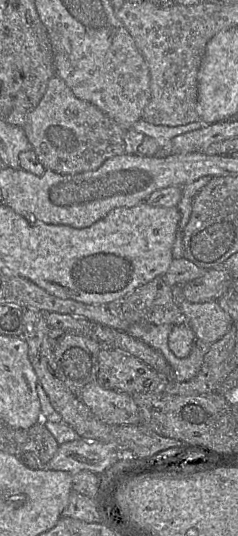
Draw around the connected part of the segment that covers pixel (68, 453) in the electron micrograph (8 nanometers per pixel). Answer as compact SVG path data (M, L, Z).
M80 438L59 445L57 452L43 467L49 470L65 471L75 474L90 471L100 475L121 456L114 444L89 441Z

